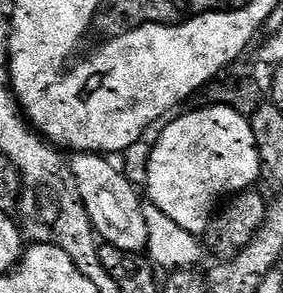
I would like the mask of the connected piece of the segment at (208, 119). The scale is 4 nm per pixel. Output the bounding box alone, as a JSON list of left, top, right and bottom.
[147,105,260,237]

